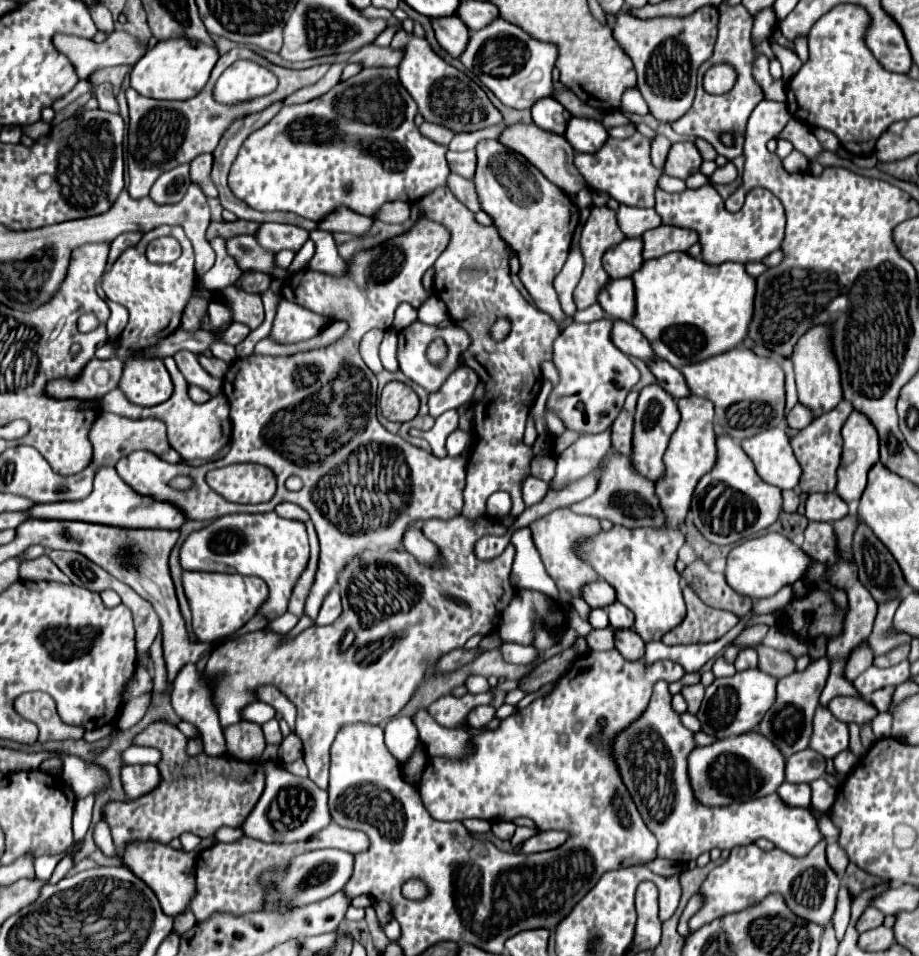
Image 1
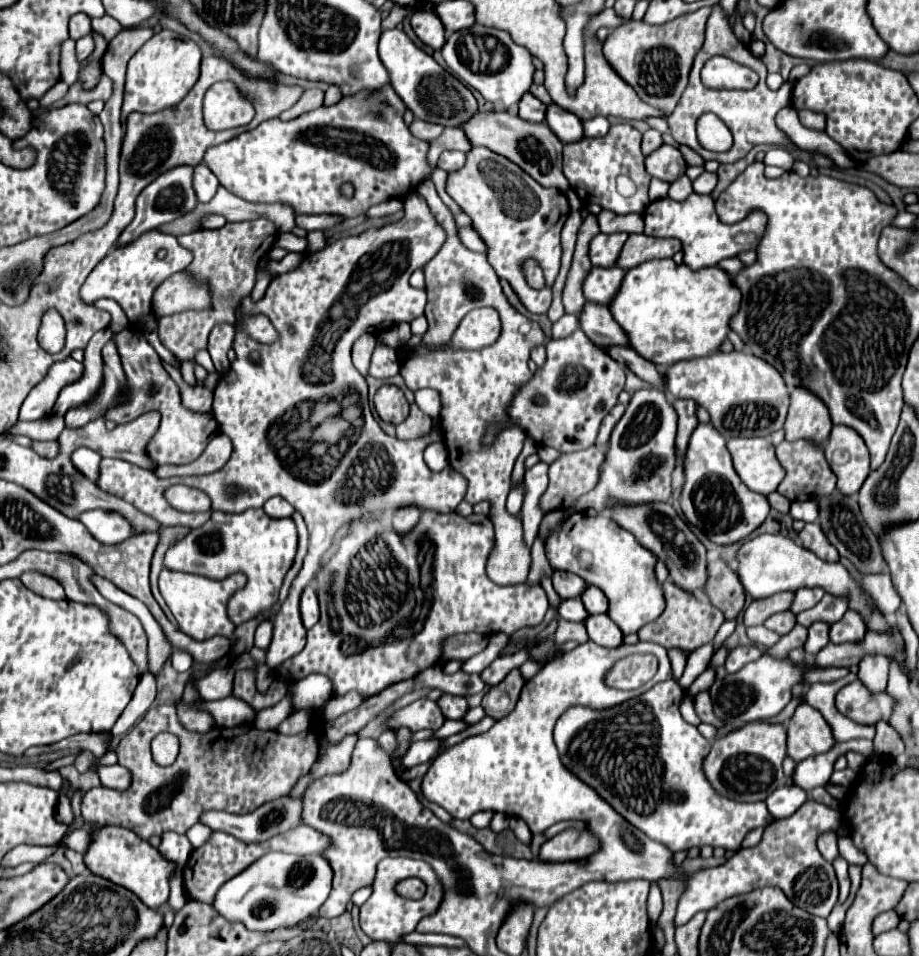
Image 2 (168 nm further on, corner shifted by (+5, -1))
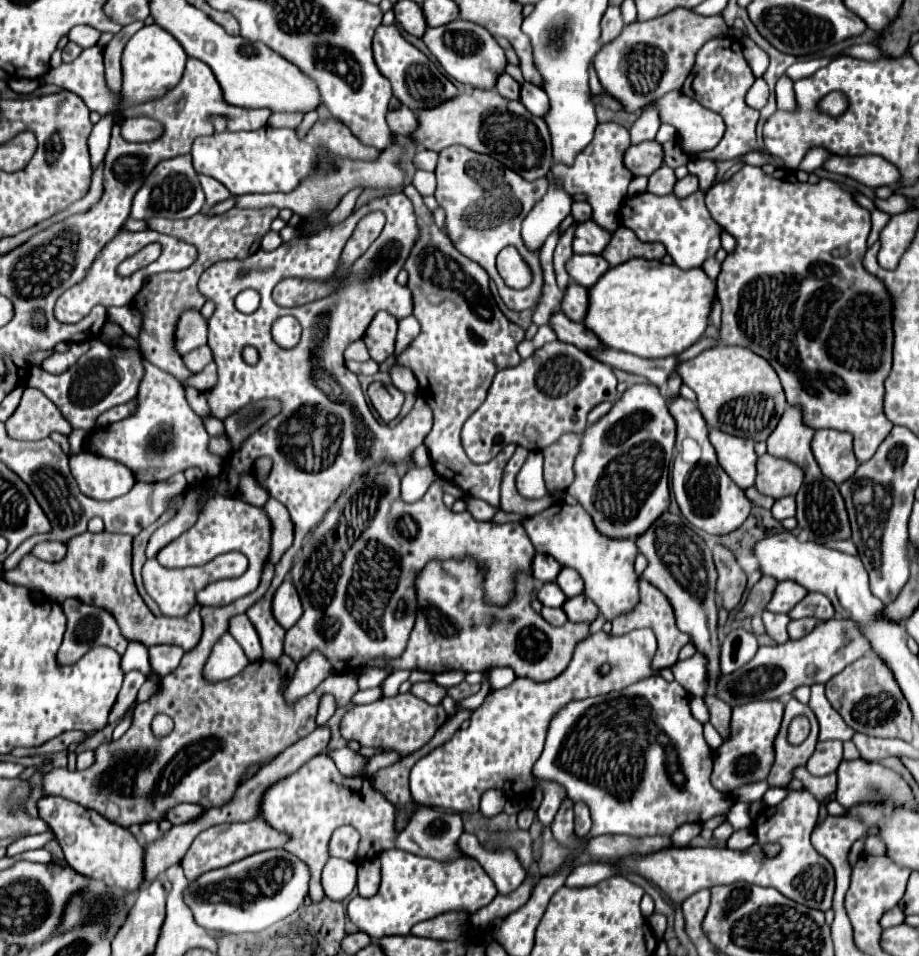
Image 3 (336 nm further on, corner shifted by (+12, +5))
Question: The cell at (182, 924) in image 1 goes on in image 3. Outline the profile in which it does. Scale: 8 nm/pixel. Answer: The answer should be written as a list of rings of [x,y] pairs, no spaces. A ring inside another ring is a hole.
[[[156,821],[142,823],[142,825],[140,825],[140,831],[142,831],[142,835],[146,837],[148,843],[150,843],[150,841],[156,841],[158,837],[162,837],[162,831],[158,829],[158,823],[156,823]]]

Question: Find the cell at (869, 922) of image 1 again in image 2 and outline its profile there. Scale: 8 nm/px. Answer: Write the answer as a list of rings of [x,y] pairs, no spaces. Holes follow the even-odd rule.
[[[885,911],[873,919],[871,931],[873,931],[873,935],[879,935],[879,933],[885,933],[889,929],[895,929],[897,923],[899,923],[899,915],[895,911]]]

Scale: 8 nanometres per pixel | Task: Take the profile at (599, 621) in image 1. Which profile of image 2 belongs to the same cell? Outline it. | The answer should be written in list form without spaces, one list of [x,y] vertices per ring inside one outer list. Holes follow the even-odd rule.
[[[565,599],[559,607],[559,615],[565,619],[565,621],[577,621],[577,623],[583,623],[589,613],[587,609],[583,607],[581,599]]]

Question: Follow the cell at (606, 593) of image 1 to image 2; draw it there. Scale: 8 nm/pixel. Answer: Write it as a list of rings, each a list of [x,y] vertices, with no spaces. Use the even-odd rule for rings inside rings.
[[[555,571],[553,573],[553,587],[563,599],[575,599],[575,597],[583,595],[583,591],[587,589],[587,583],[575,573]]]

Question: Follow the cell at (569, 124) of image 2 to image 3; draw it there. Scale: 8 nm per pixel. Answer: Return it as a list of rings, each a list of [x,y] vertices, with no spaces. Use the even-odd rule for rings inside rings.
[[[524,81],[520,85],[520,101],[532,115],[544,115],[544,109],[548,109],[548,97],[542,87]]]

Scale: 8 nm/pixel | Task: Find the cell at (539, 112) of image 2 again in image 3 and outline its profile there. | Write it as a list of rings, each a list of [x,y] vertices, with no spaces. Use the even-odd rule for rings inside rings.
[[[500,73],[496,79],[496,89],[502,97],[506,99],[518,99],[520,95],[520,85],[508,75],[508,73]]]

